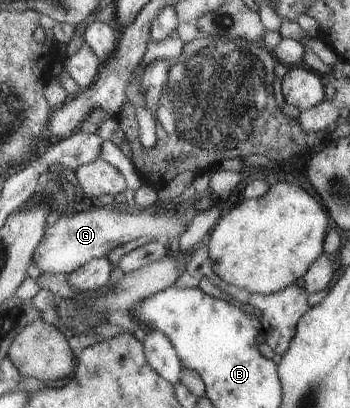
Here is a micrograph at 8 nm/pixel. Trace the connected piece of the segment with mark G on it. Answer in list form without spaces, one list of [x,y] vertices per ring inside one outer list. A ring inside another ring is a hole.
[[[100,204],[91,207],[90,210],[76,212],[74,215],[64,213],[55,224],[47,225],[46,235],[42,243],[39,243],[34,261],[42,273],[71,274],[92,260],[108,258],[116,247],[138,237],[151,236],[158,239],[166,236],[169,241],[172,241],[186,229],[183,218],[181,210],[175,213],[172,211],[152,213],[152,215],[146,211],[123,213],[115,208],[100,207]]]

